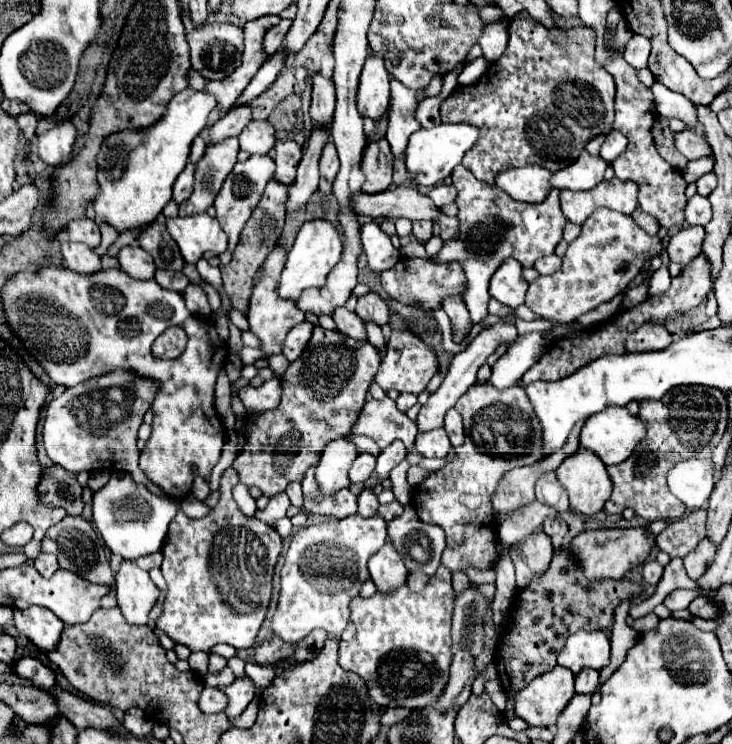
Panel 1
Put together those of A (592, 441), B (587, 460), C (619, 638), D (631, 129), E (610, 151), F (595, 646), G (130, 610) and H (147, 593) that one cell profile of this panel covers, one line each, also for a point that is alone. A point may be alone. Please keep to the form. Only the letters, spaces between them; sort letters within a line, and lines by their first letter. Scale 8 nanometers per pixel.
A
B
C
D
E
F
G H

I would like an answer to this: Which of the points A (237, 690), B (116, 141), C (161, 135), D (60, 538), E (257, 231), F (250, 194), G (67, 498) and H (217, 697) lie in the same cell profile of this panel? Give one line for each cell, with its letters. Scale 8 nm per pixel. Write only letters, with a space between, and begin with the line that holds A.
A
B C
D
E
F
G
H

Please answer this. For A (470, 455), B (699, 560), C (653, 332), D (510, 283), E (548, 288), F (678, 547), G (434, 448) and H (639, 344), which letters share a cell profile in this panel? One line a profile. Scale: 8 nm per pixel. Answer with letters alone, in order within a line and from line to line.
A
B
C H
D
E
F
G

